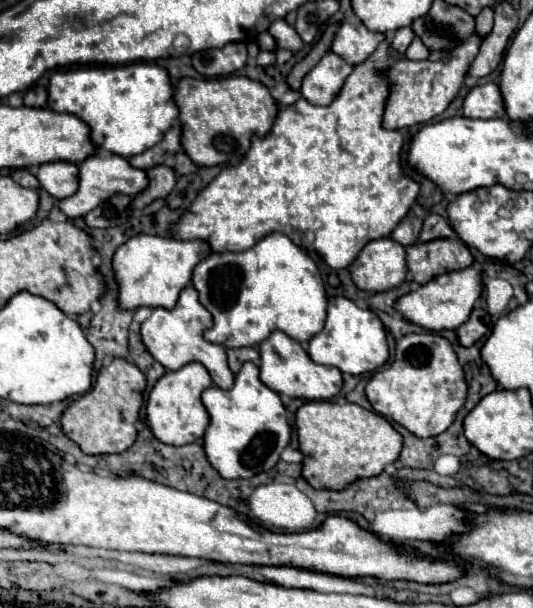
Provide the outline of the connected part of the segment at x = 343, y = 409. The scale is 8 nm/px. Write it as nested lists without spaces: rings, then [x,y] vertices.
[[[307,401],[297,411],[299,449],[303,451],[303,477],[315,489],[345,489],[351,481],[379,475],[385,465],[397,461],[403,437],[395,427],[375,411],[367,411],[355,403]]]

